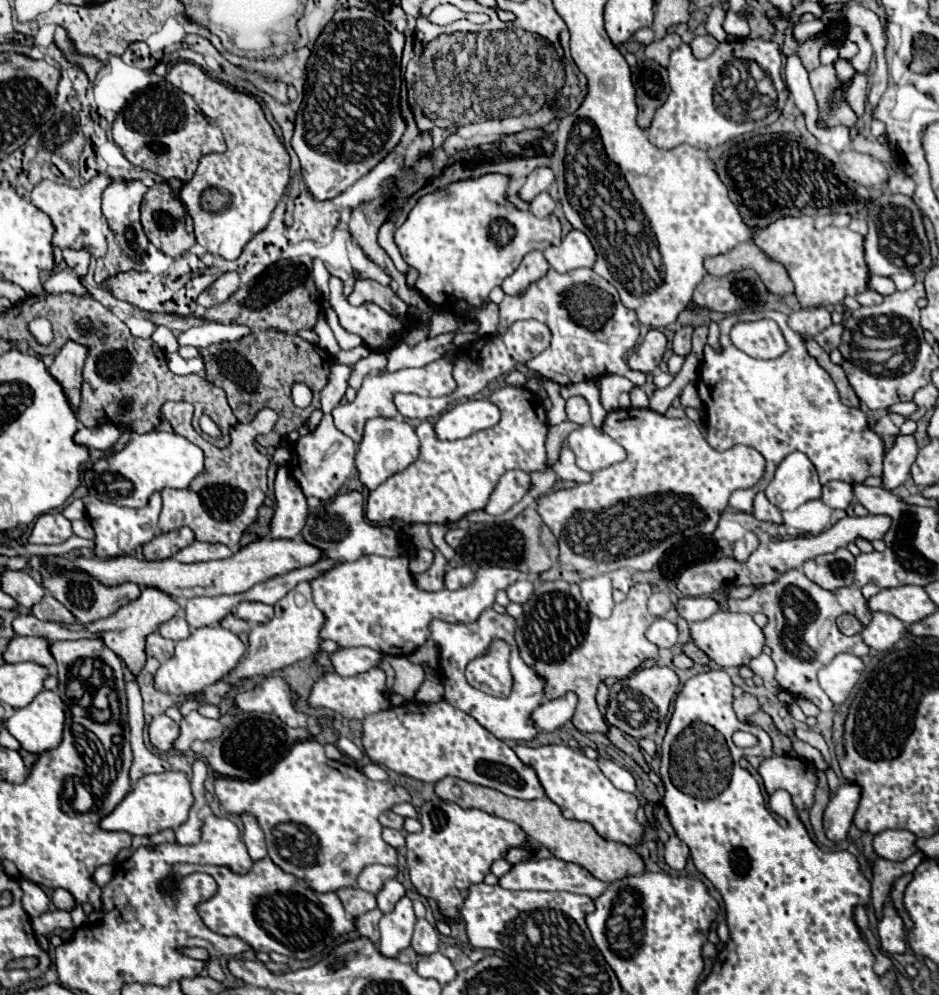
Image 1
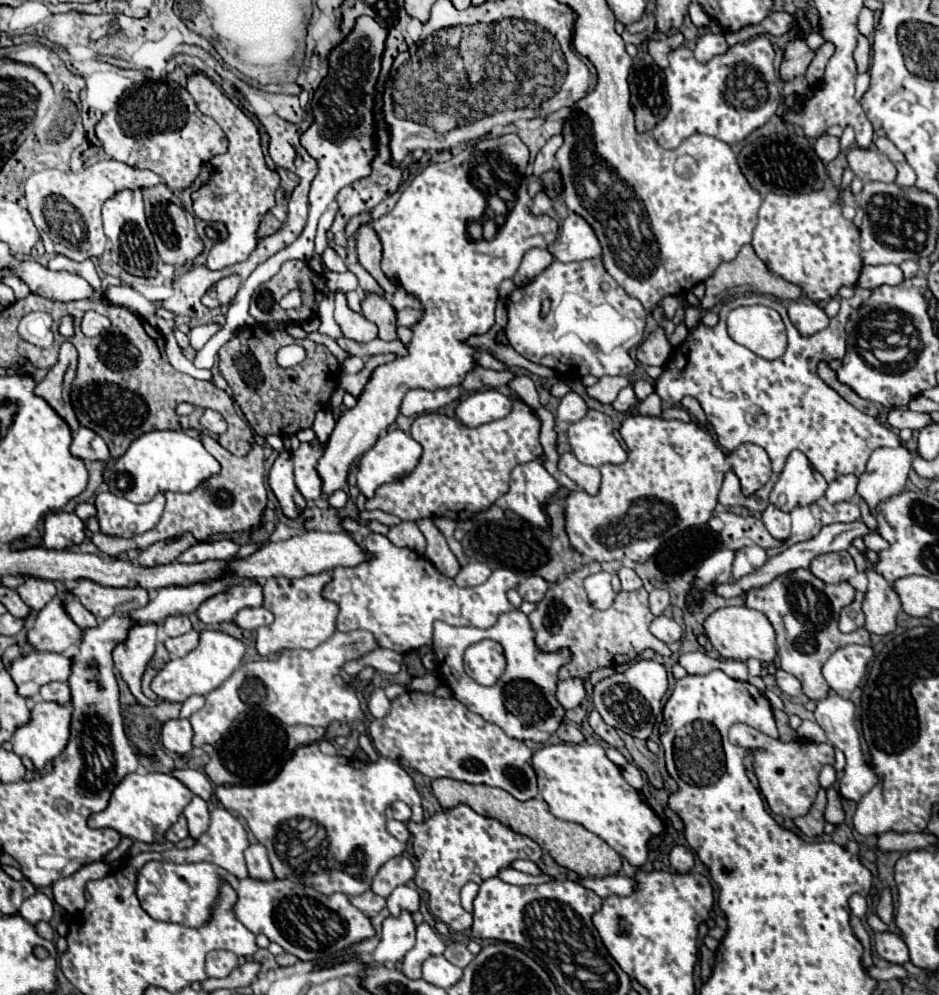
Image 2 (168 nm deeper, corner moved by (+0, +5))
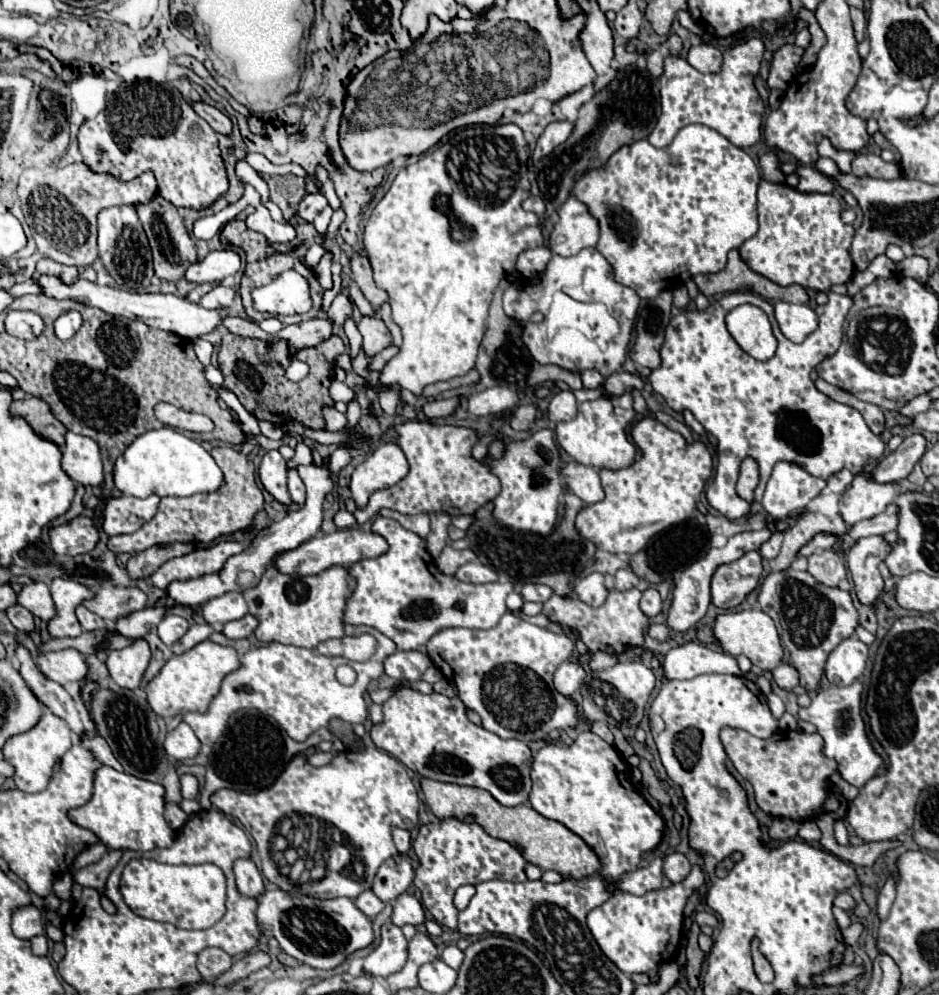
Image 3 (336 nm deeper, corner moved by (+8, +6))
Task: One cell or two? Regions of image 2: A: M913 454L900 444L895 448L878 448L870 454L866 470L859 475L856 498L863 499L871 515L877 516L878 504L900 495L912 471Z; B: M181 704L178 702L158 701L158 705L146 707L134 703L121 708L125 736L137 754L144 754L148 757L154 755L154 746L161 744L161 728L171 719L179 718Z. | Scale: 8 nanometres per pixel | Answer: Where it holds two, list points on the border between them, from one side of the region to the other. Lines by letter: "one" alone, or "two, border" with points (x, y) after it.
A: one
B: one

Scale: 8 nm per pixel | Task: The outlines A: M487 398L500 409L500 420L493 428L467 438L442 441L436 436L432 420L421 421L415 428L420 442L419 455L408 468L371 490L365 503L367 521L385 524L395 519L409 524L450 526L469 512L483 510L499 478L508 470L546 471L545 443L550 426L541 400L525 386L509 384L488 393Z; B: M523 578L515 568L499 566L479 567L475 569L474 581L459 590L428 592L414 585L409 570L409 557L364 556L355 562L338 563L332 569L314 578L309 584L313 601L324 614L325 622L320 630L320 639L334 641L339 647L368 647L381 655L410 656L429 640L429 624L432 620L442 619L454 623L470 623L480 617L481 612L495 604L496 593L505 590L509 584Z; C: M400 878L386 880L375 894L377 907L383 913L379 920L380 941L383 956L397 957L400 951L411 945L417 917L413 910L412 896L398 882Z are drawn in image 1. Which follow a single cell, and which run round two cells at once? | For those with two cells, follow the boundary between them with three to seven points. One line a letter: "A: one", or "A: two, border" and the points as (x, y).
A: one
B: one
C: two, border (408, 894), (405, 894), (390, 911), (383, 913)

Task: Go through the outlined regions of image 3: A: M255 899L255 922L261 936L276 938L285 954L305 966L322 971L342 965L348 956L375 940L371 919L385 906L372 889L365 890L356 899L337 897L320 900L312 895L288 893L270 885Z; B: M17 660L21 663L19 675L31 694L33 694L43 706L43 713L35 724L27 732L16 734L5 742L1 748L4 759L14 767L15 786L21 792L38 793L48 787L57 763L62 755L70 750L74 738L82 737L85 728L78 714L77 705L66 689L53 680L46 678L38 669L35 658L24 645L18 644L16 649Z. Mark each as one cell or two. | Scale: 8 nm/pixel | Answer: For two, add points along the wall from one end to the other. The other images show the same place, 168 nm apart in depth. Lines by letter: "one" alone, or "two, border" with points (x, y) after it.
A: two, border (353, 899), (353, 903), (370, 919)
B: two, border (44, 708), (58, 715), (67, 724), (74, 736)

